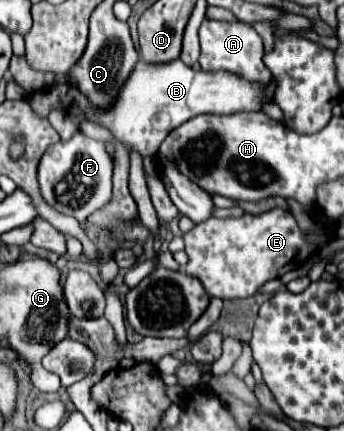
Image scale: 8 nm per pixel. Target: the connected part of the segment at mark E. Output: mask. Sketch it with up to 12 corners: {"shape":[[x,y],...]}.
{"shape":[[294,216],[206,220],[184,270],[248,298],[314,254]]}

